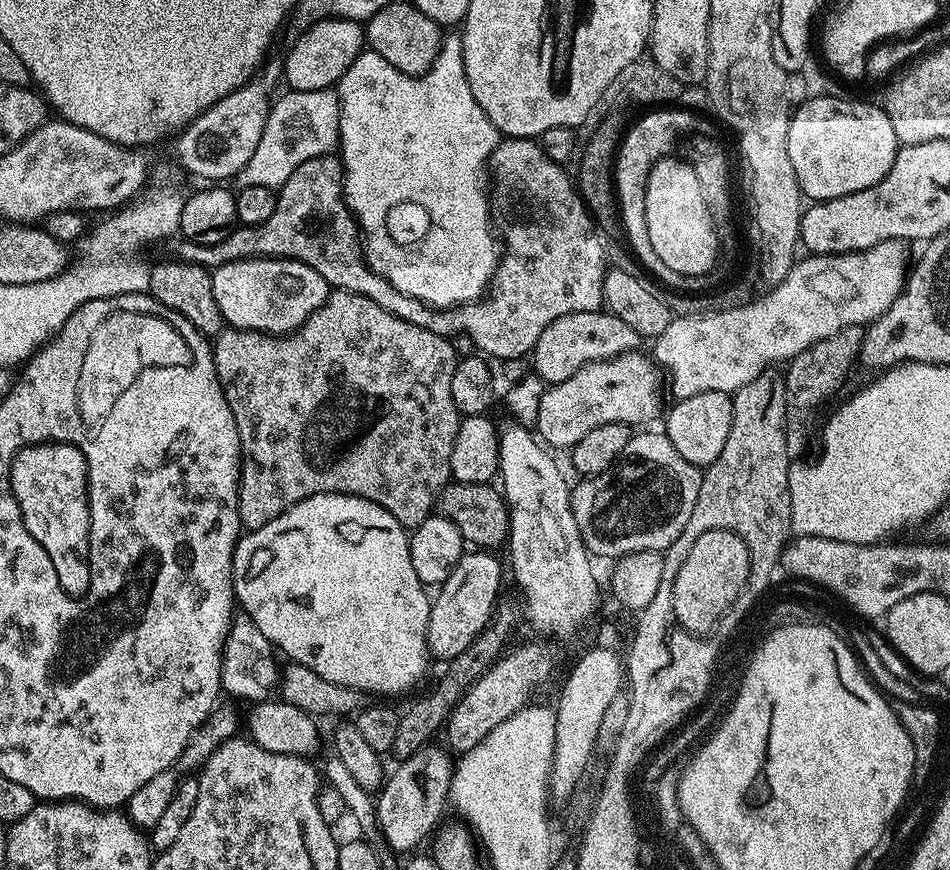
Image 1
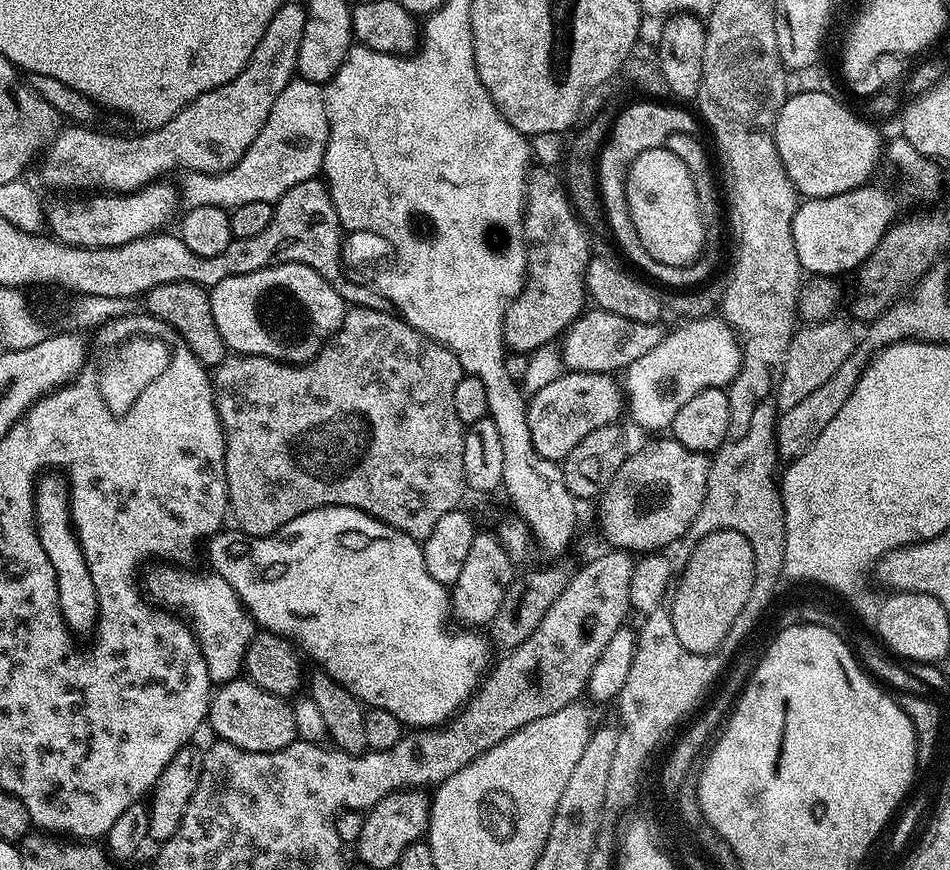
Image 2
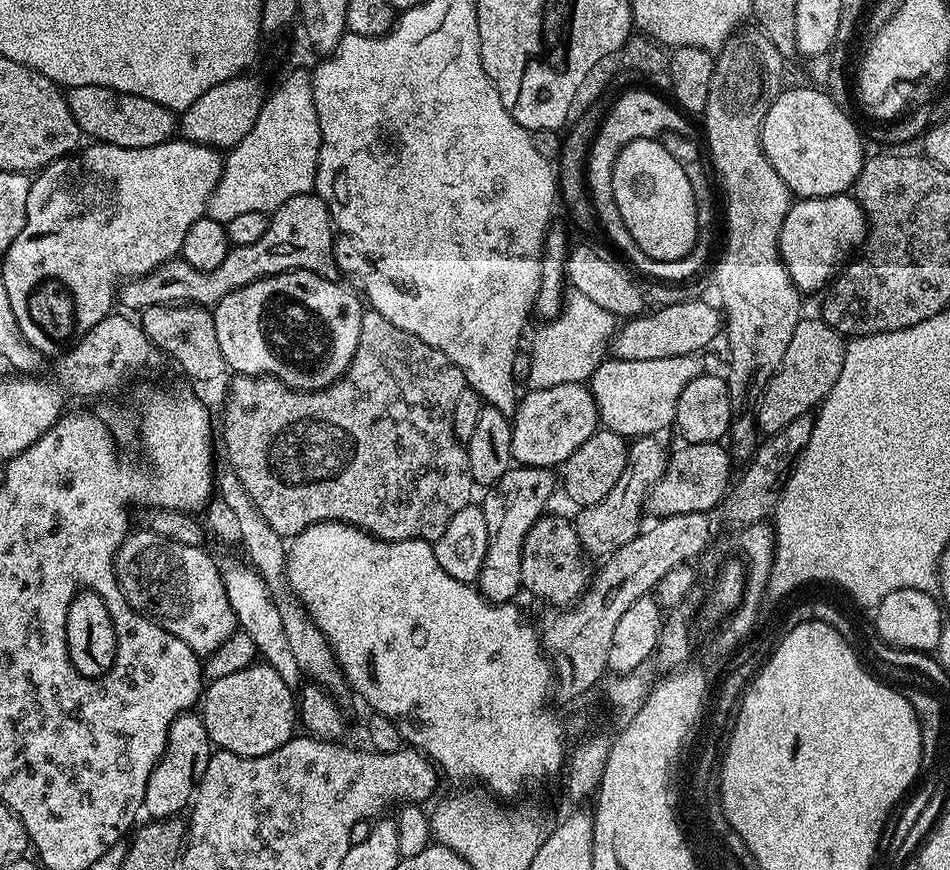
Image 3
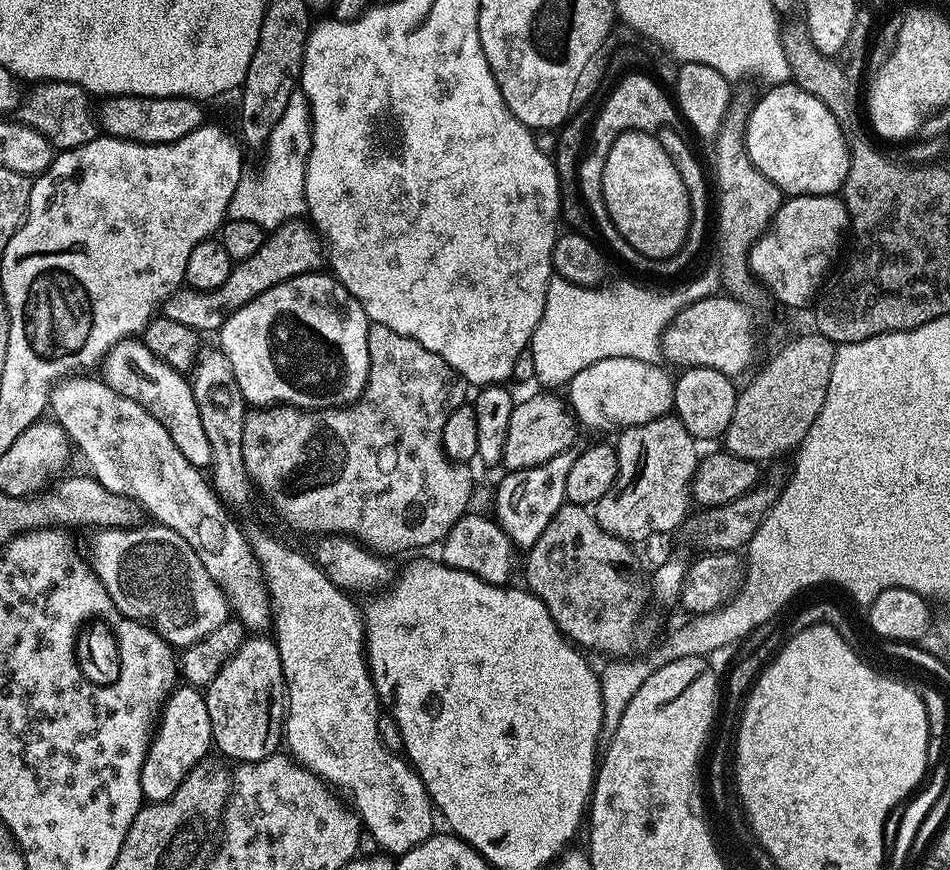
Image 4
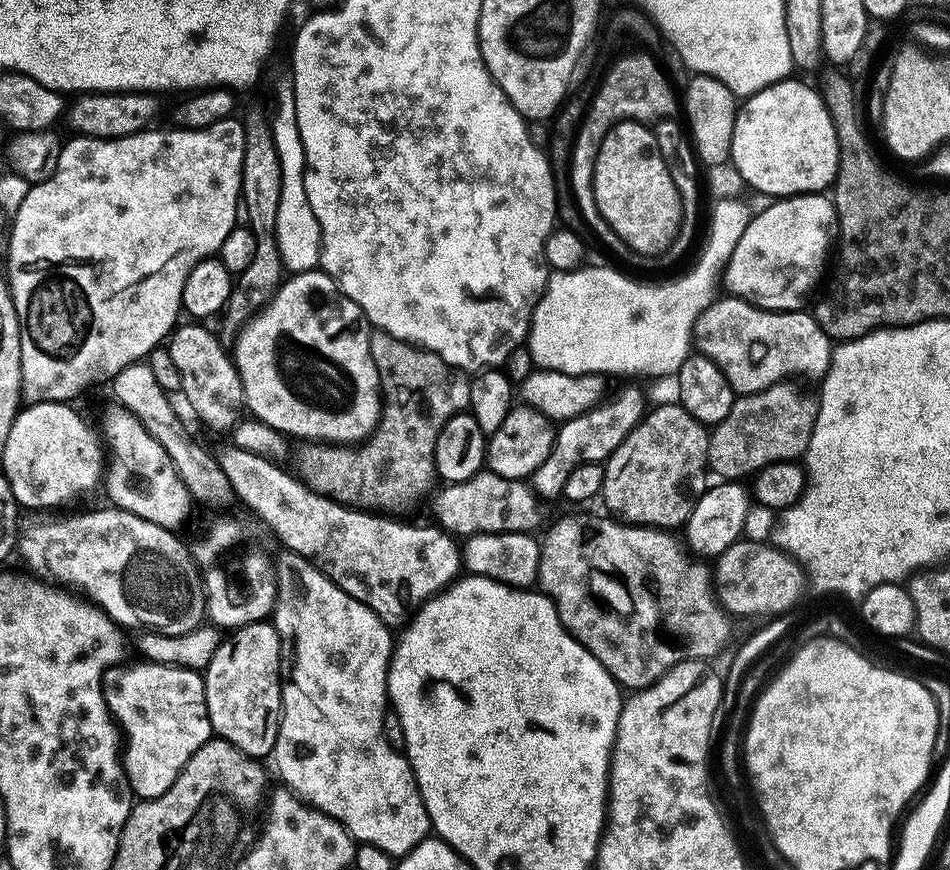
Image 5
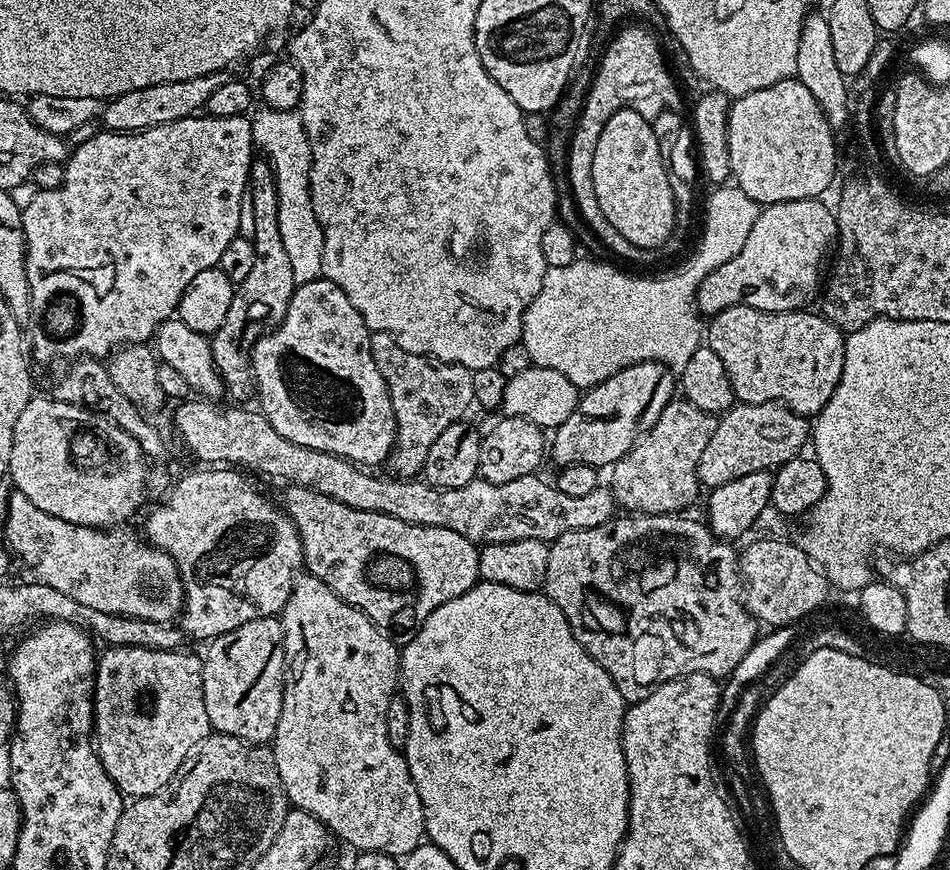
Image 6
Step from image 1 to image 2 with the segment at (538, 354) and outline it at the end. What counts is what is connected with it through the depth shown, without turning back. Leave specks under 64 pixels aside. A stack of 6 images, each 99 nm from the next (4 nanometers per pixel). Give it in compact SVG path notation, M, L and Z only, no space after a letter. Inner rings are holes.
M592 306L581 312L580 317L568 327L562 337L562 343L558 351L564 357L564 367L570 372L607 372L609 374L619 373L621 370L630 367L642 354L654 350L658 342L665 338L665 329L660 329L659 323L647 324L646 322L634 322L634 318L622 318L622 314L610 314L606 310Z

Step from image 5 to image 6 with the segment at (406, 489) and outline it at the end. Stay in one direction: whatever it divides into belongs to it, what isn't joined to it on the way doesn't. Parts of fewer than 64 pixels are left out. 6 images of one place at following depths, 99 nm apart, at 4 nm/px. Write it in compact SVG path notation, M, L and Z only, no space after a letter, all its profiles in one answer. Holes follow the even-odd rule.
M385 332L371 333L370 354L374 354L374 366L378 366L378 374L382 374L382 378L386 382L396 419L396 444L392 447L386 464L387 467L392 467L390 472L393 477L411 480L423 473L426 454L430 454L430 446L434 446L438 434L442 434L442 430L446 430L446 426L461 423L467 417L464 415L467 414L468 407L473 407L473 369L454 362L439 360L433 356L423 356L417 352L402 350L402 346L398 346L396 339Z

